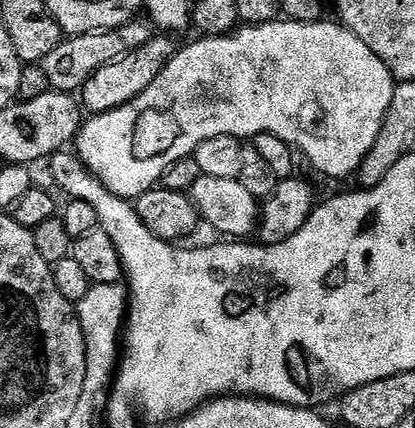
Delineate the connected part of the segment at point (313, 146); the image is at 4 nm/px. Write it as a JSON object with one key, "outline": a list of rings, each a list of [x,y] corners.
{"outline":[[[279,18],[273,23],[239,27],[229,36],[198,38],[195,44],[190,44],[187,48],[179,47],[177,54],[170,59],[168,66],[164,66],[164,70],[160,70],[160,74],[156,74],[156,82],[152,82],[152,86],[148,86],[148,90],[144,90],[144,94],[132,98],[132,102],[128,102],[116,110],[91,115],[83,123],[76,139],[78,159],[108,191],[116,194],[122,200],[134,202],[149,188],[155,187],[161,181],[168,166],[195,155],[197,148],[202,143],[208,142],[209,139],[216,138],[218,135],[253,138],[265,132],[271,132],[276,134],[276,138],[284,138],[284,142],[288,142],[291,148],[308,154],[315,173],[323,172],[324,175],[331,176],[334,180],[342,180],[345,176],[353,177],[361,166],[363,158],[368,154],[368,150],[372,150],[372,146],[376,142],[376,134],[380,134],[380,126],[388,114],[388,106],[394,97],[396,81],[388,70],[388,66],[384,66],[384,62],[380,62],[380,58],[376,58],[376,54],[372,54],[372,50],[368,50],[368,46],[364,46],[364,42],[360,42],[360,38],[356,38],[356,34],[349,32],[341,23],[326,23],[301,24],[295,20]]]}

